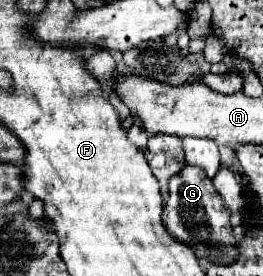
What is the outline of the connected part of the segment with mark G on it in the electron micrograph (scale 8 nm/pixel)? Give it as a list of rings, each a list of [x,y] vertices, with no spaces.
[[[185,166],[177,176],[169,180],[169,196],[163,208],[163,224],[167,232],[189,246],[207,246],[207,248],[225,248],[225,252],[235,254],[239,238],[231,226],[231,212],[227,210],[225,202],[217,194],[205,170],[195,166]]]

